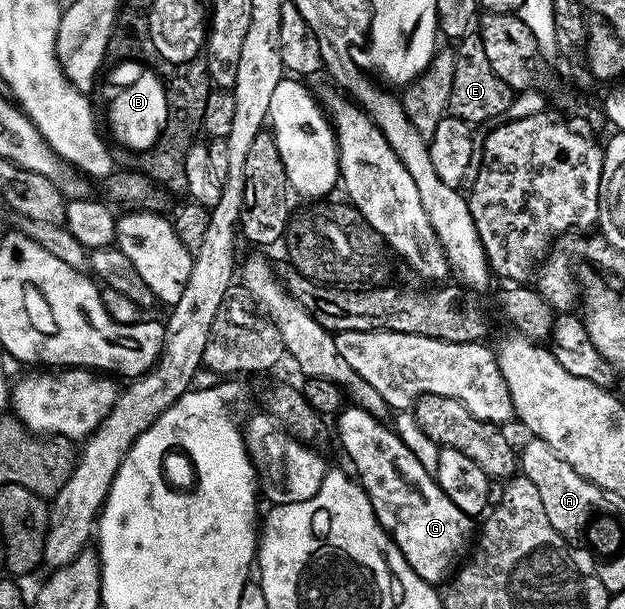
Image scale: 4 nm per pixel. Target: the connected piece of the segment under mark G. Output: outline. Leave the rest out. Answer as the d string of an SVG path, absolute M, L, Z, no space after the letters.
M355 406L343 407L342 411L337 413L337 420L336 440L342 443L343 450L350 455L350 460L354 463L353 471L372 502L378 525L392 537L400 554L404 554L408 566L412 566L412 570L416 570L416 574L424 578L424 582L438 586L441 585L441 580L449 581L471 551L472 541L476 536L475 525L474 528L470 525L473 524L472 518L464 514L464 510L460 510L460 506L456 506L456 502L448 498L448 494L444 494L437 479L420 466L415 454L408 450L408 446L404 446L404 442L400 442L389 423Z

